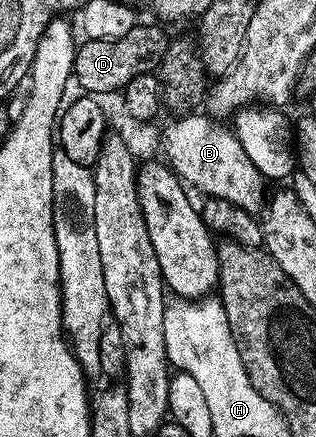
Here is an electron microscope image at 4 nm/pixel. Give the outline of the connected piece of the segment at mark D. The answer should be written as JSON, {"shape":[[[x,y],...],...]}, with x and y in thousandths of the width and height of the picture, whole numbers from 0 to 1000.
{"shape":[[[424,59],[392,85],[367,94],[304,94],[272,89],[244,101],[234,119],[231,178],[247,181],[263,211],[301,222],[326,222],[345,208],[383,211],[418,185],[418,176],[443,176],[497,165],[519,121],[532,112],[538,89],[500,62]]]}

